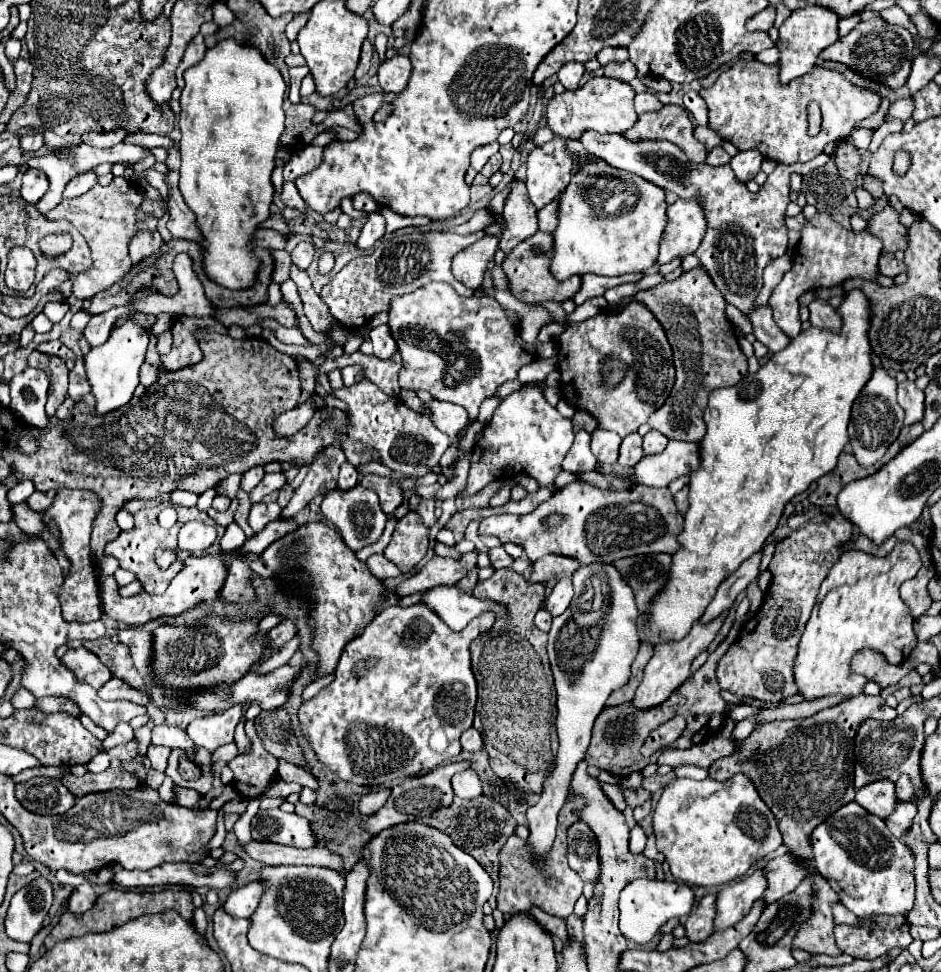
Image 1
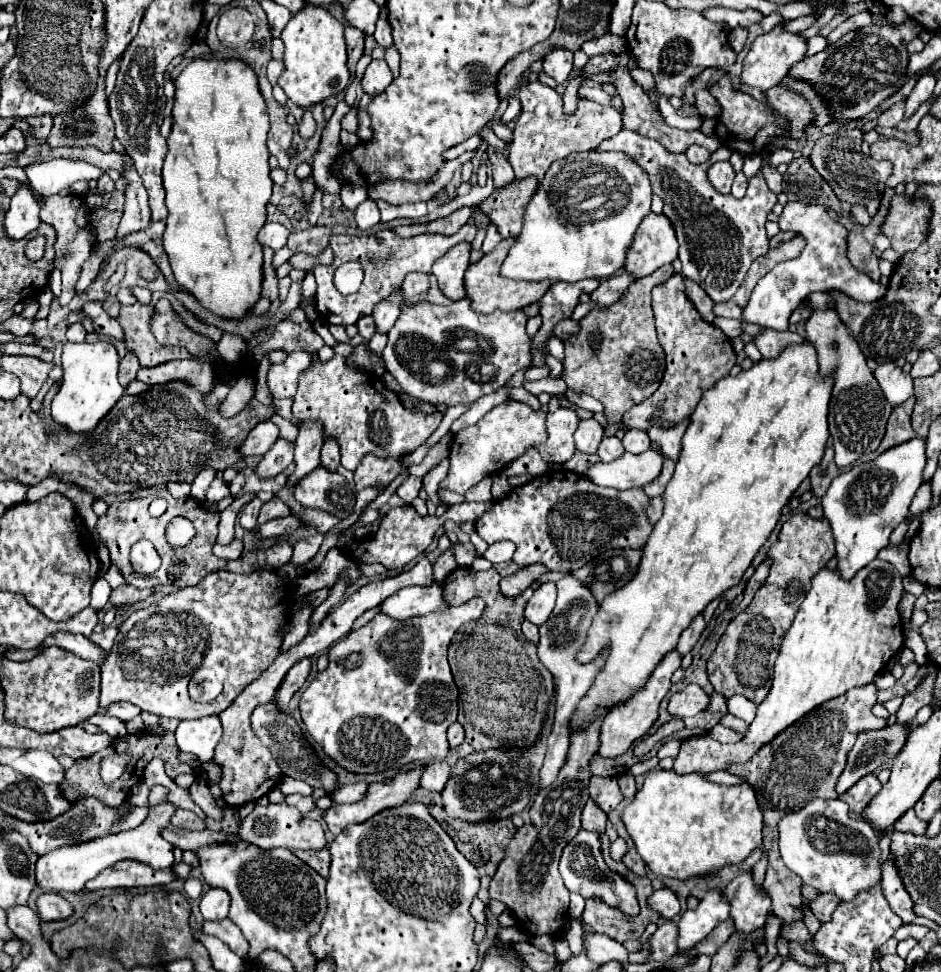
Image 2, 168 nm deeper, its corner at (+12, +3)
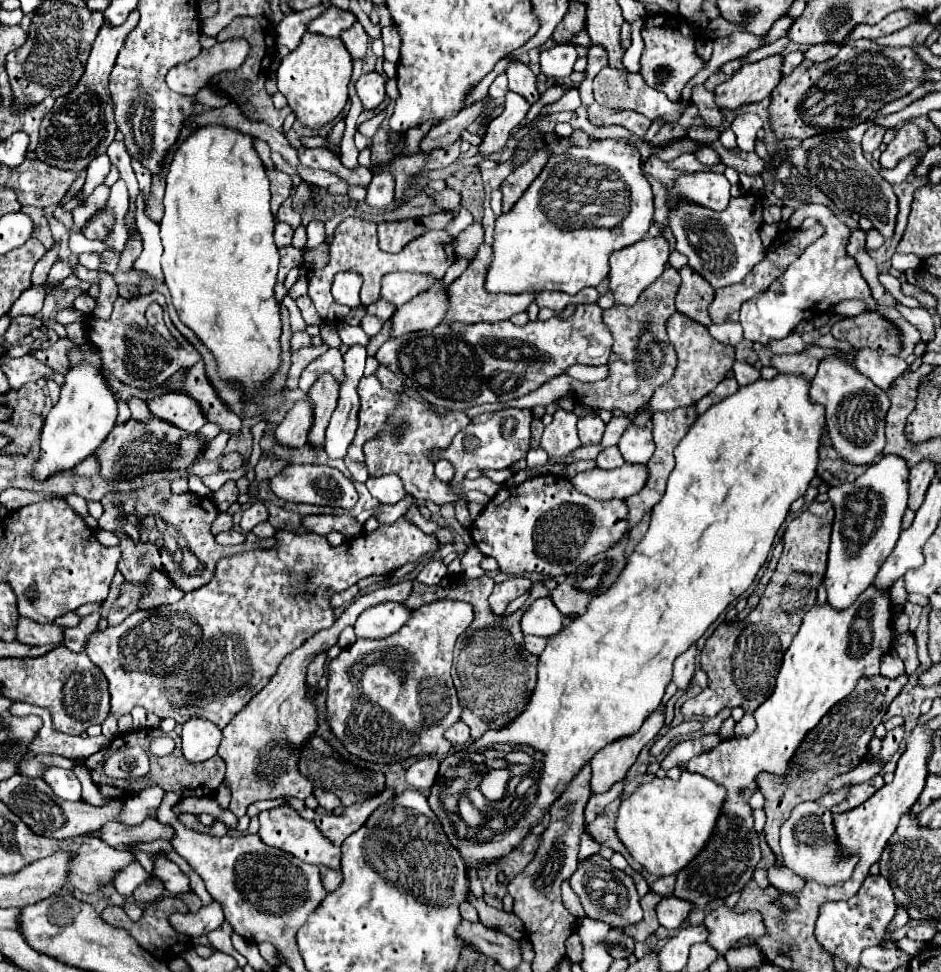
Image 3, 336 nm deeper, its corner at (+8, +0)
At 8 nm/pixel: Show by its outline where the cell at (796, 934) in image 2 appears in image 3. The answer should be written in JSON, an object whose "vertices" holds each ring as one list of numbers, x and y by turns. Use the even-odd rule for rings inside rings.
{"vertices":[[717,905,703,919,707,927,707,943,719,953,725,955,737,939,759,939,765,935,765,925,757,911,735,913,733,909,725,909,725,905]]}

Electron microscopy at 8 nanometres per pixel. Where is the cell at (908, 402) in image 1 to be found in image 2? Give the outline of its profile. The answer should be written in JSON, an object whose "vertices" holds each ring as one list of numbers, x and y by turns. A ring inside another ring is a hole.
{"vertices":[[893,362,891,364,881,364,875,370,875,378,889,400,891,406,903,404,913,396,913,380,909,374,905,374,901,368,897,368]]}

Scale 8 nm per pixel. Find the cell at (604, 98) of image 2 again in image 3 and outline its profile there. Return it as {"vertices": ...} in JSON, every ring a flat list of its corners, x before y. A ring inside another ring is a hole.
{"vertices":[[571,89,567,93,561,95,559,101,551,103,551,105,545,105,541,111,539,111,539,117,545,117,549,113,555,113,555,111,575,111,579,107,579,91,577,89]]}

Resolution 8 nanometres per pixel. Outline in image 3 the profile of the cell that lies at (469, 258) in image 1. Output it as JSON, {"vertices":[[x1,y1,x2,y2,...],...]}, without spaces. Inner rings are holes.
{"vertices":[[437,281,429,291,419,293,415,299,395,309,395,313,389,317,391,339,411,331,431,331,441,323,445,309,447,295,445,289,441,289,441,281]]}

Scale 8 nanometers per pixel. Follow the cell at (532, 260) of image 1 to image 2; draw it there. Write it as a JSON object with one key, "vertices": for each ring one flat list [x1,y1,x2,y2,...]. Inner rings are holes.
{"vertices":[[507,238,501,240,493,252,485,254,479,262,471,264,469,270,465,272,465,290,467,290,467,298,471,298,473,302,473,310,477,312,493,312,493,310,521,310,533,302,539,302,541,296,549,290,551,280,545,282,525,282,525,280,509,280,505,276,499,274,499,268,509,252,509,248,513,246,515,238]]}

